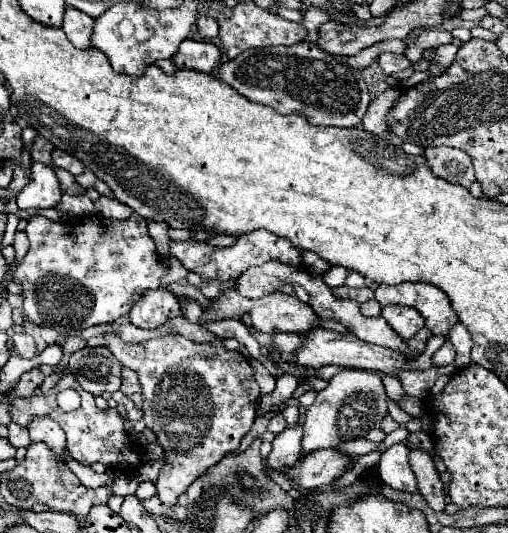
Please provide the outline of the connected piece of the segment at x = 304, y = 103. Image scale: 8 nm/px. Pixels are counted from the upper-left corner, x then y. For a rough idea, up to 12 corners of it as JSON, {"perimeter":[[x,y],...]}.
{"perimeter":[[401,39],[339,57],[315,43],[247,49],[215,77],[311,125],[355,127],[361,67]]}

